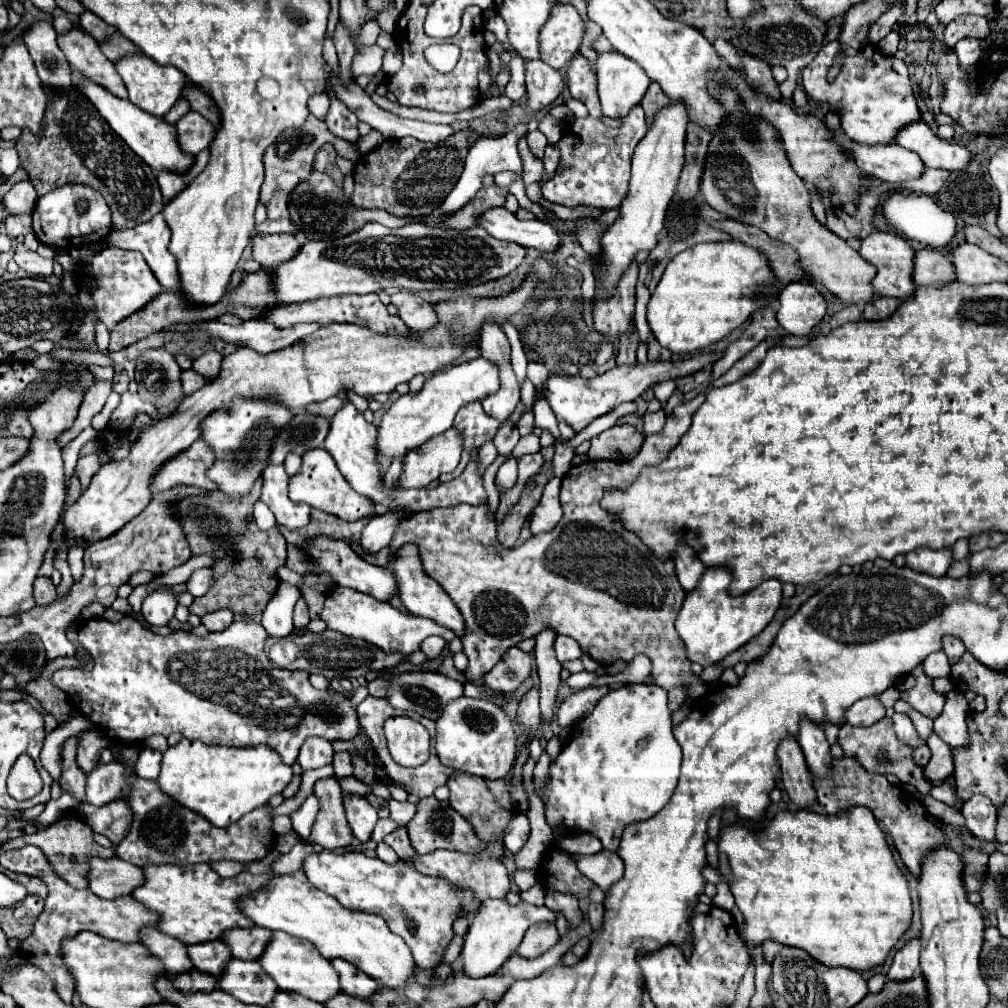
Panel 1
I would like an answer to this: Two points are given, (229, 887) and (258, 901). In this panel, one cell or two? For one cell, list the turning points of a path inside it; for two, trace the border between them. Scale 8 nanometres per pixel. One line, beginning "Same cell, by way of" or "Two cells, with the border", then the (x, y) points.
Two cells, with the border (254, 925), (253, 921), (239, 910), (239, 898), (245, 894), (260, 890), (272, 878), (272, 873)

